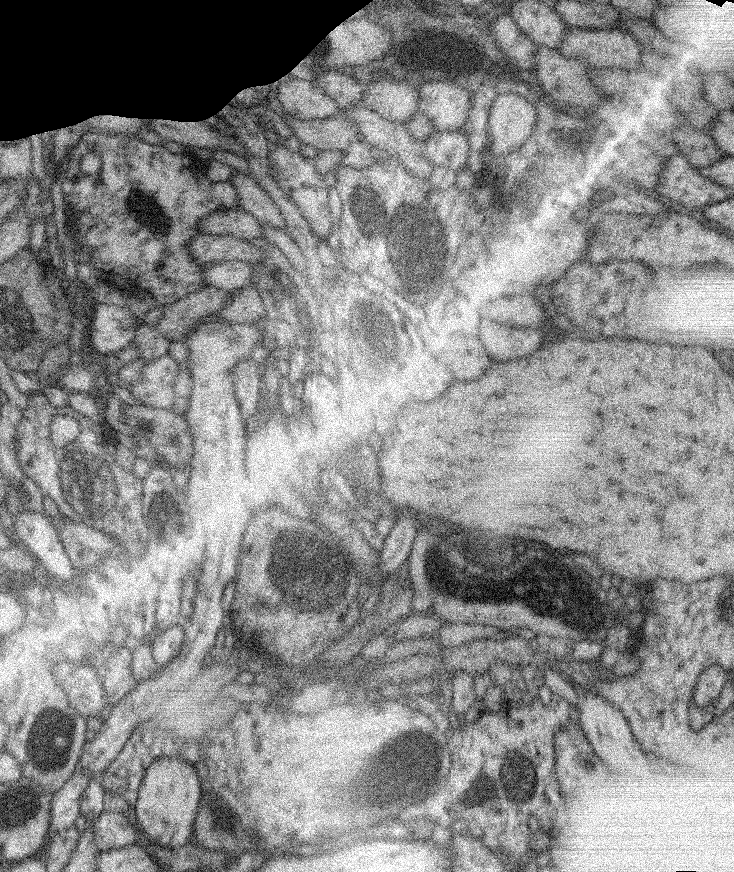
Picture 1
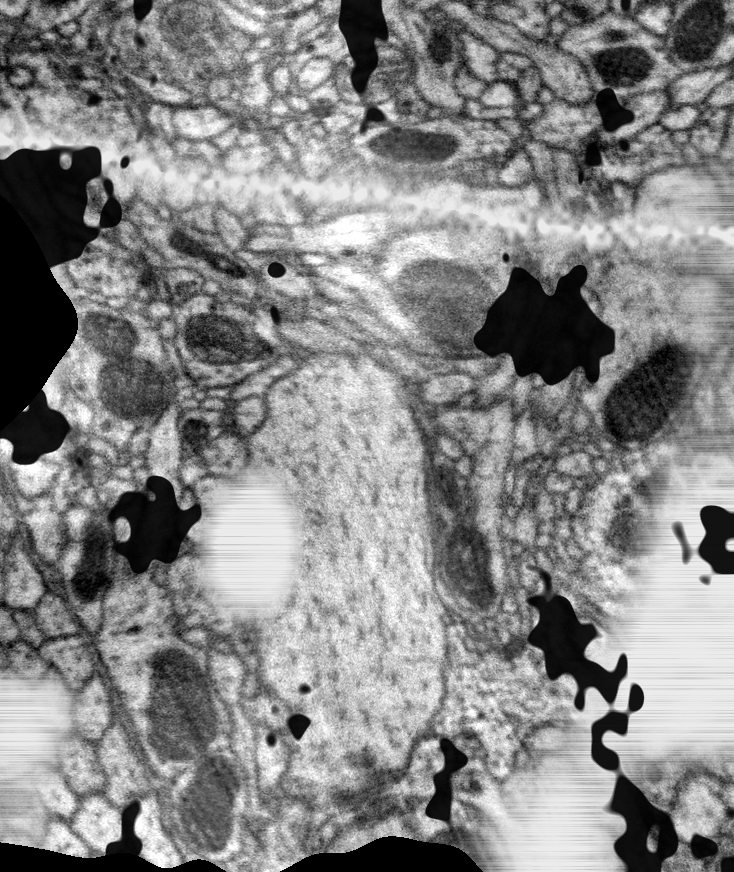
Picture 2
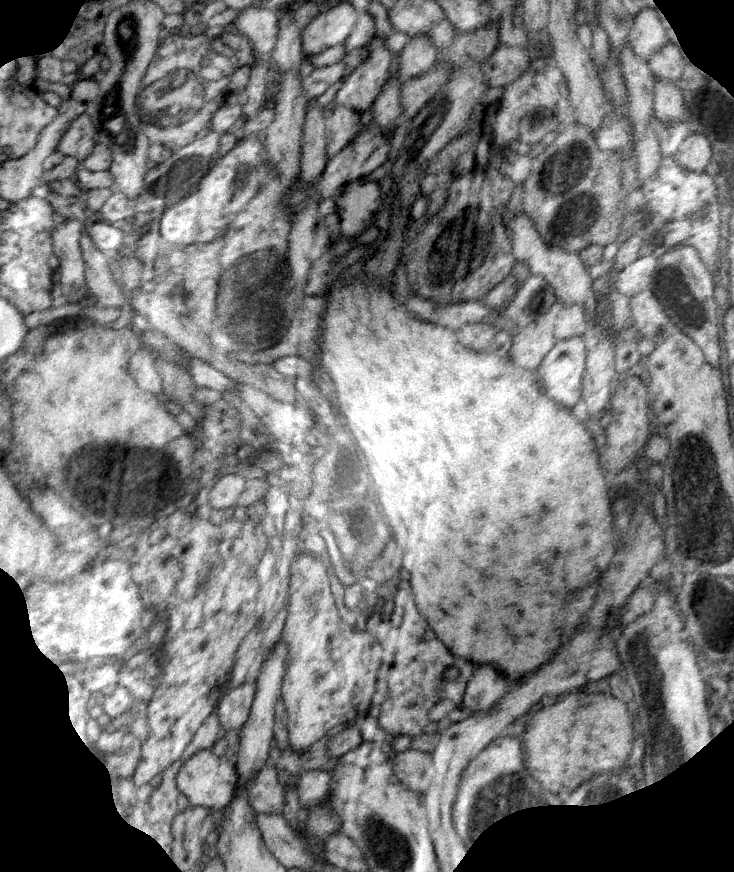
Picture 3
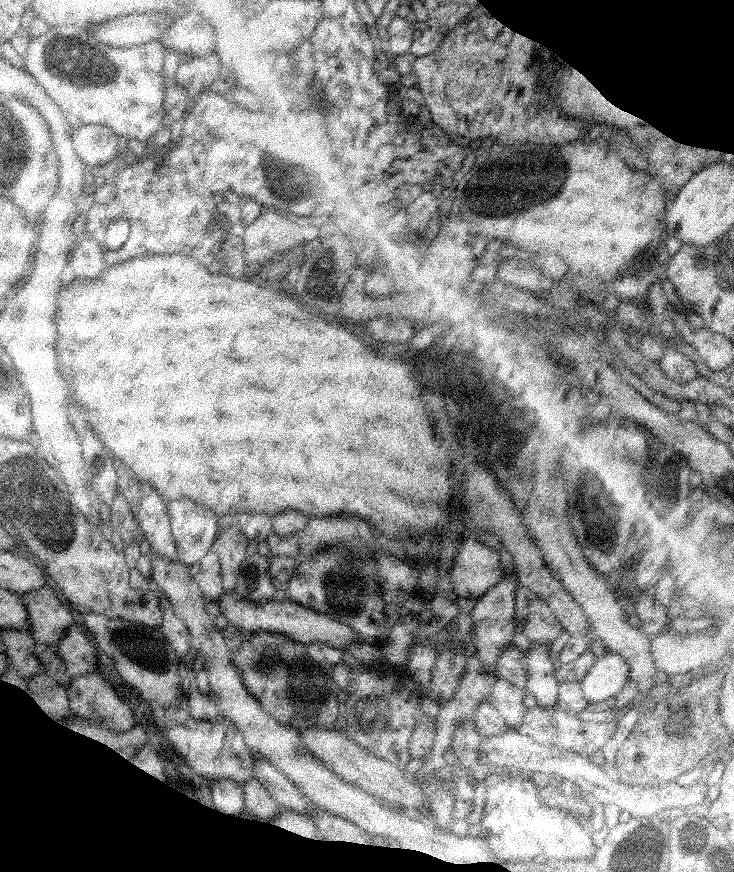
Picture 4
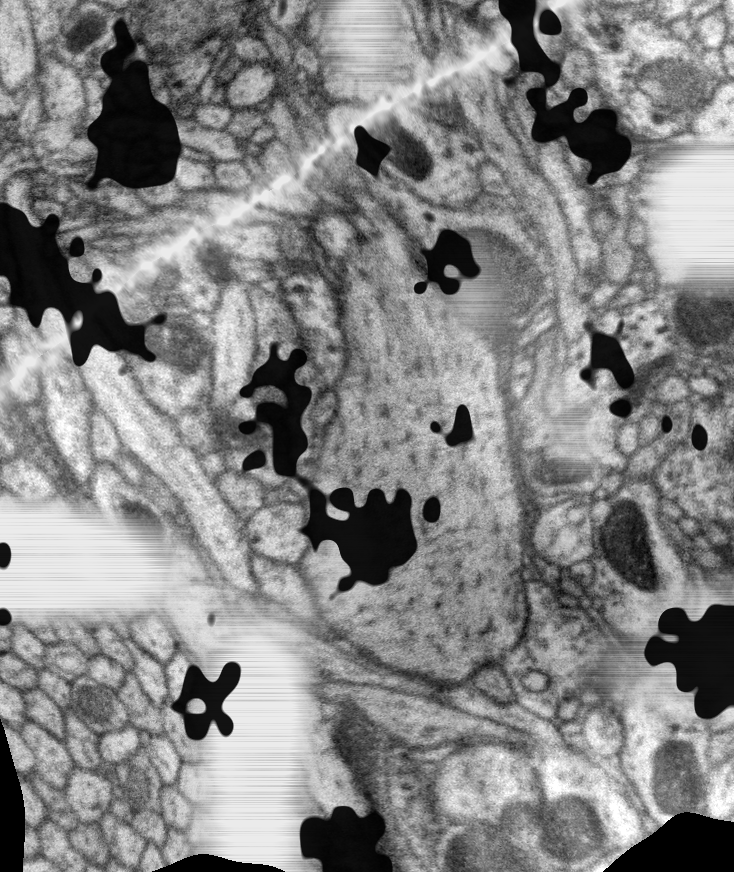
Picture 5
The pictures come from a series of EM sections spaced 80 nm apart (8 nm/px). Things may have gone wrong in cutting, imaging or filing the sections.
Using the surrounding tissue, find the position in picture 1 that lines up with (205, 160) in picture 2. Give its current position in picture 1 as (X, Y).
(155, 332)

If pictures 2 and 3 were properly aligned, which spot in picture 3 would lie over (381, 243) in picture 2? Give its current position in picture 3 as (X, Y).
(269, 224)

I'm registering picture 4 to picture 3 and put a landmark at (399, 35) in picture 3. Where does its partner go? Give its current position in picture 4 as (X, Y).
(531, 698)

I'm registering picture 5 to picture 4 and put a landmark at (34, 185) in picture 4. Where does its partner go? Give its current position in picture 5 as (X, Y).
(553, 776)

